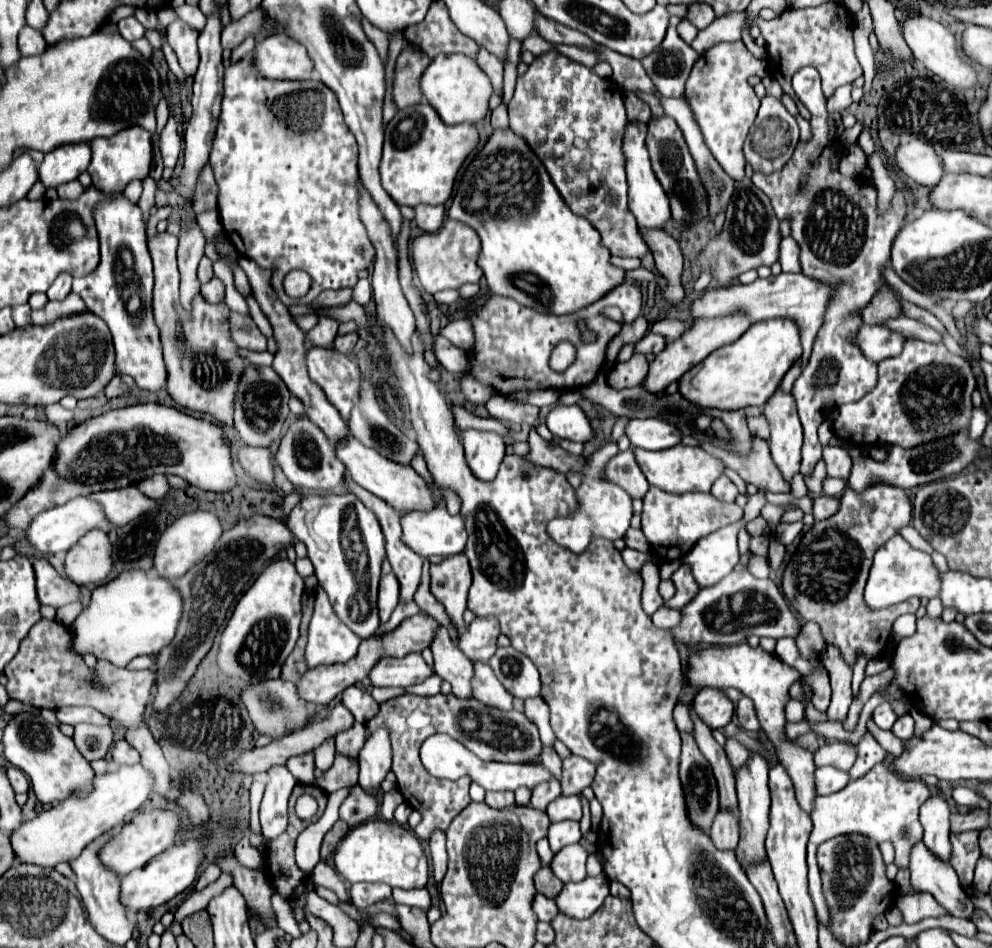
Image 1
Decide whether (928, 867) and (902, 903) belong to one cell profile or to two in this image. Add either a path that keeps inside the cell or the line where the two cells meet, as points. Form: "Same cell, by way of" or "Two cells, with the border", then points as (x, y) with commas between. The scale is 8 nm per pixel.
Two cells, with the border (917, 892), (929, 893), (930, 895), (932, 895), (932, 897), (946, 911), (948, 911), (949, 914)

